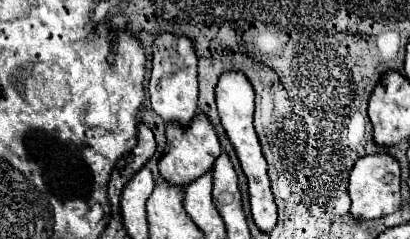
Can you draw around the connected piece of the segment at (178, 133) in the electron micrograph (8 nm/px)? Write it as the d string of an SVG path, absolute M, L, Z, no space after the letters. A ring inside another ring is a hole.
M198 114L196 120L190 122L190 128L178 128L178 124L166 124L166 138L168 138L166 152L158 162L158 170L168 184L186 186L186 184L194 182L208 170L212 170L216 158L222 152L218 136L216 136L210 120L204 114Z

